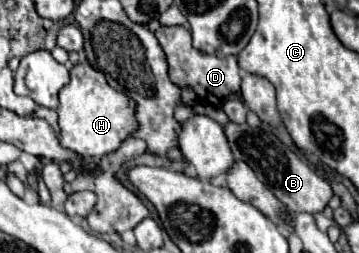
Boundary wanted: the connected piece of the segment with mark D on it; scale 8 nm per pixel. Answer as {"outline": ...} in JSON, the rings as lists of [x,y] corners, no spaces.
{"outline":[[[160,26],[154,36],[158,38],[170,66],[170,80],[180,88],[196,92],[200,104],[212,104],[220,108],[226,100],[240,98],[240,66],[234,56],[208,56],[192,48],[190,30],[184,26]]]}

